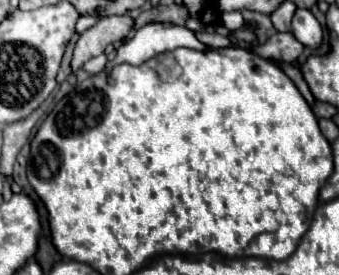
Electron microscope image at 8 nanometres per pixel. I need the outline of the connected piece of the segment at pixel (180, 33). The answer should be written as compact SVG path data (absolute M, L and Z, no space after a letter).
M149 23L143 29L139 29L127 43L123 43L117 49L117 57L107 63L107 71L119 63L129 63L129 65L141 65L149 61L151 57L173 51L177 47L187 47L187 49L197 49L203 51L205 45L199 43L187 27L177 27L177 25L165 25L165 23Z

